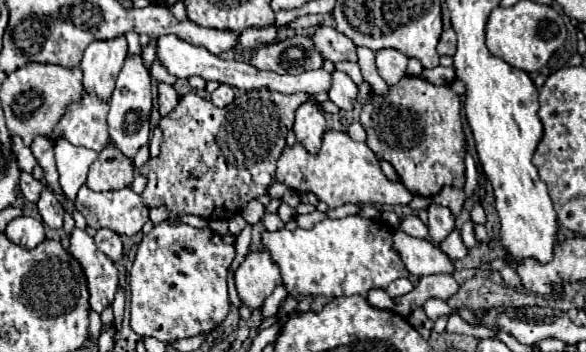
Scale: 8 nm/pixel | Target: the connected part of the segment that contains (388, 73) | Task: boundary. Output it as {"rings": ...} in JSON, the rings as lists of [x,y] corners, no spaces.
{"rings":[[[385,48],[377,52],[377,70],[387,84],[397,84],[405,76],[405,68],[407,68],[407,56],[401,54],[399,50]]]}

